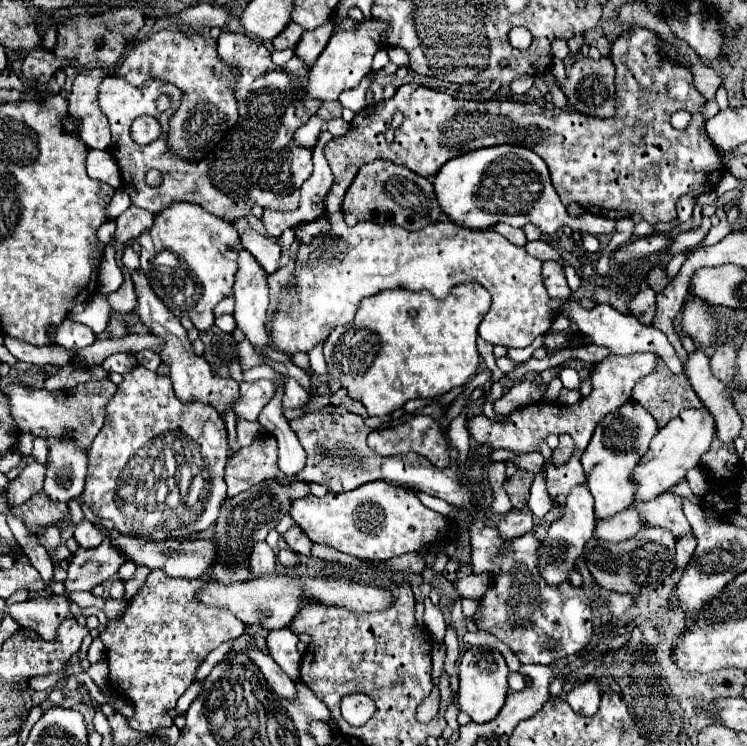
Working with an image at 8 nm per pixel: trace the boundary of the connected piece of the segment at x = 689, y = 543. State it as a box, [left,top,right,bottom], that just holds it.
[676,534,696,568]

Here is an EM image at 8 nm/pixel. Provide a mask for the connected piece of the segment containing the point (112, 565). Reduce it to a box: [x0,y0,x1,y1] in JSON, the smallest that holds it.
[64,540,124,594]

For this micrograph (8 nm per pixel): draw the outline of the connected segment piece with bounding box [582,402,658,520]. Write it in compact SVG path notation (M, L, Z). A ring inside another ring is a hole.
M628 402L622 410L614 412L612 416L604 416L596 432L588 444L588 448L582 454L582 466L592 468L588 472L588 490L594 496L594 510L596 518L610 518L620 510L626 510L632 500L638 484L632 480L632 472L636 464L640 462L642 454L648 452L648 444L652 436L658 432L658 422L648 412L648 408L642 408L636 402Z

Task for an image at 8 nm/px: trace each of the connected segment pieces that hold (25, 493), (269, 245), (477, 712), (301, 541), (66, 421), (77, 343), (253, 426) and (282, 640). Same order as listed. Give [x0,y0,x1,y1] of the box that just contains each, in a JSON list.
[[6,462,46,506],[240,226,282,274],[458,648,508,724],[282,526,312,556],[2,378,116,448],[50,318,98,350],[236,420,264,446],[266,628,300,678]]

